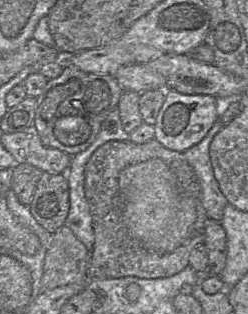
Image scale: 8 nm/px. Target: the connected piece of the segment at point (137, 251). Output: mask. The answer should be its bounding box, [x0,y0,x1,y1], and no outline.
[84,138,209,280]

